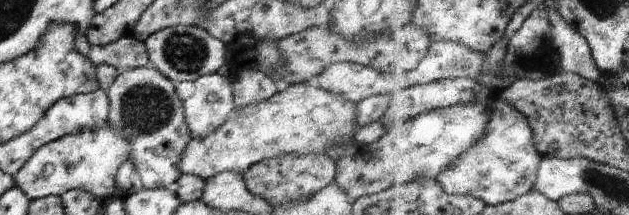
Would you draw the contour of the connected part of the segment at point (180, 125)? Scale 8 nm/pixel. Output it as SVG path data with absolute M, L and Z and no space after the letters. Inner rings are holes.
M146 67L118 74L106 90L110 105L108 121L114 127L114 131L130 143L129 159L132 159L136 173L143 180L143 187L148 190L165 188L178 181L181 174L178 169L180 156L193 138L184 119L183 101L176 94L175 86L171 79L164 77L157 69Z

